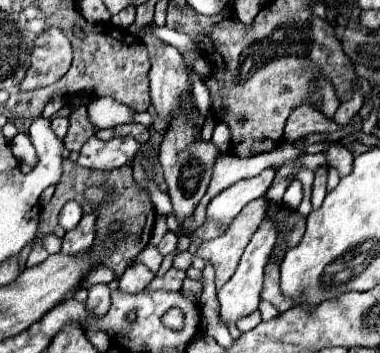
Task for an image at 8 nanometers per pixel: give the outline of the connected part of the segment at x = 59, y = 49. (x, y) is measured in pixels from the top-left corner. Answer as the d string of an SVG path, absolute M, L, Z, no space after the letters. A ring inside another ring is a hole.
M46 30L34 44L30 68L26 72L22 91L31 91L56 82L66 74L72 62L72 48L68 38L58 30Z

